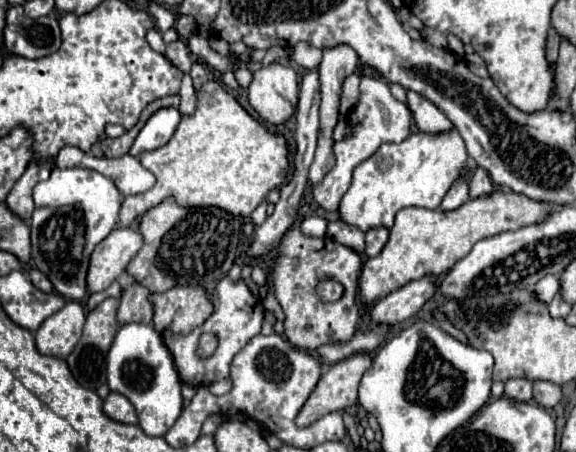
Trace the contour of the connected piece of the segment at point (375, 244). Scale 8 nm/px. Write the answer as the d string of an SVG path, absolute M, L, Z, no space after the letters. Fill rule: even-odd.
M384 226L370 228L366 232L366 256L370 256L370 258L378 256L386 242L388 242L388 228L384 228Z

